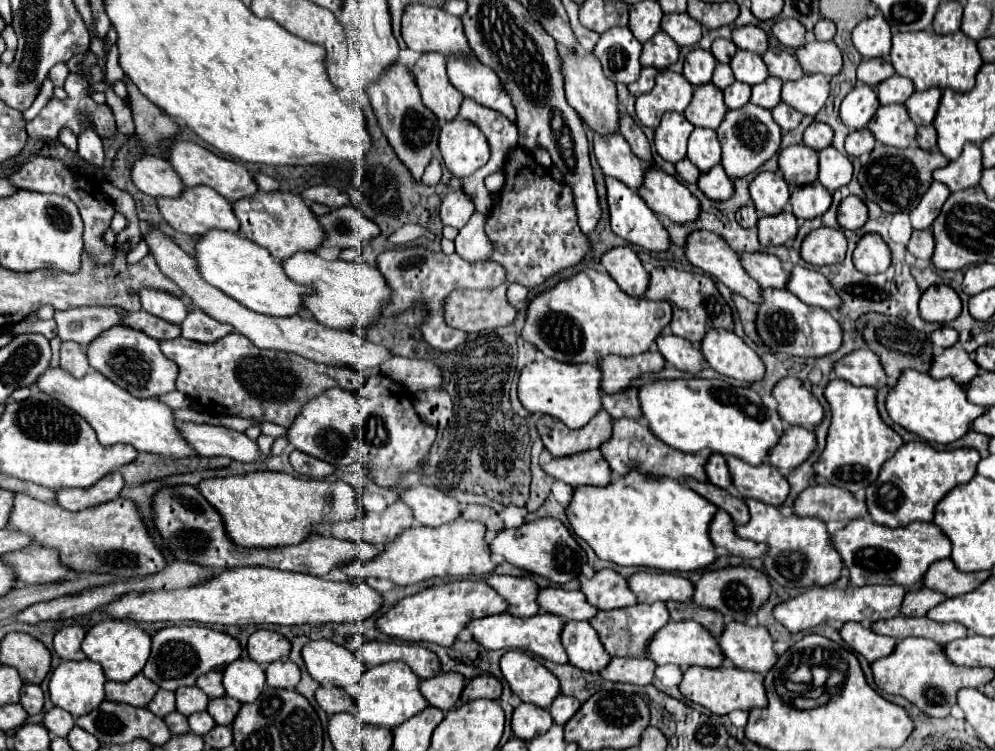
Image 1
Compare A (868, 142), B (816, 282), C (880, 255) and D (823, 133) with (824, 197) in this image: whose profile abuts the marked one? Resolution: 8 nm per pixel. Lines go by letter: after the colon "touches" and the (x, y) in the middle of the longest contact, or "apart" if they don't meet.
A: apart
B: apart
C: apart
D: apart

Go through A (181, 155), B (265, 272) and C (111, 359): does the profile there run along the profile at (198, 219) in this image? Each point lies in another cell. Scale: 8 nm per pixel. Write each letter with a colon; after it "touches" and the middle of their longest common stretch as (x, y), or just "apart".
A: touches (212, 189)
B: touches (219, 229)
C: apart

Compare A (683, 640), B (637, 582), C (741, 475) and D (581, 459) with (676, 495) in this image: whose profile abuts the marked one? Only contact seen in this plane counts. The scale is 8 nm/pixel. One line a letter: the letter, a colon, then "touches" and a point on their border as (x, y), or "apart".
A: apart
B: touches (657, 571)
C: apart
D: touches (592, 486)

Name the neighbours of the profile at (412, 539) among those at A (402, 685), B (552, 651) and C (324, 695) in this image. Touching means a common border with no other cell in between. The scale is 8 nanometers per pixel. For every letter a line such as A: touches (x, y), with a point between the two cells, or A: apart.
A: apart
B: apart
C: apart

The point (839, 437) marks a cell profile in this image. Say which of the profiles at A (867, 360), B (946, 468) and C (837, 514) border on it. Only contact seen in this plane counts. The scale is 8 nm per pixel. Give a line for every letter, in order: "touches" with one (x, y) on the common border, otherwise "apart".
A: touches (855, 384)
B: touches (883, 465)
C: touches (838, 486)

